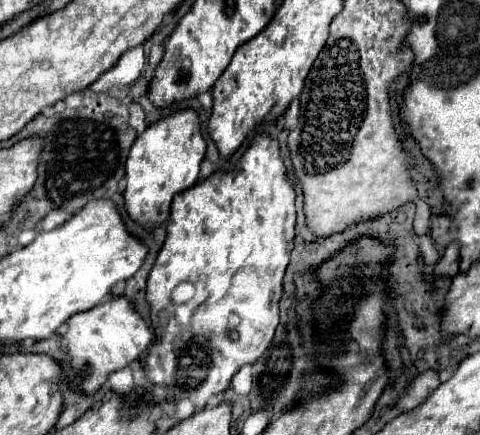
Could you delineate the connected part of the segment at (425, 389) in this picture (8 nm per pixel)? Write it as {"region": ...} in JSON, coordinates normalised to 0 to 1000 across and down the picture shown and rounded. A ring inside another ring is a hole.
{"region":[[[885,851],[881,860],[873,860],[873,864],[856,878],[852,897],[831,915],[827,933],[831,933],[840,947],[860,943],[860,938],[873,933],[877,924],[885,924],[885,915],[894,915],[898,901],[902,901],[906,892],[915,892],[915,883],[919,883],[915,860],[910,860],[906,851]]]}

